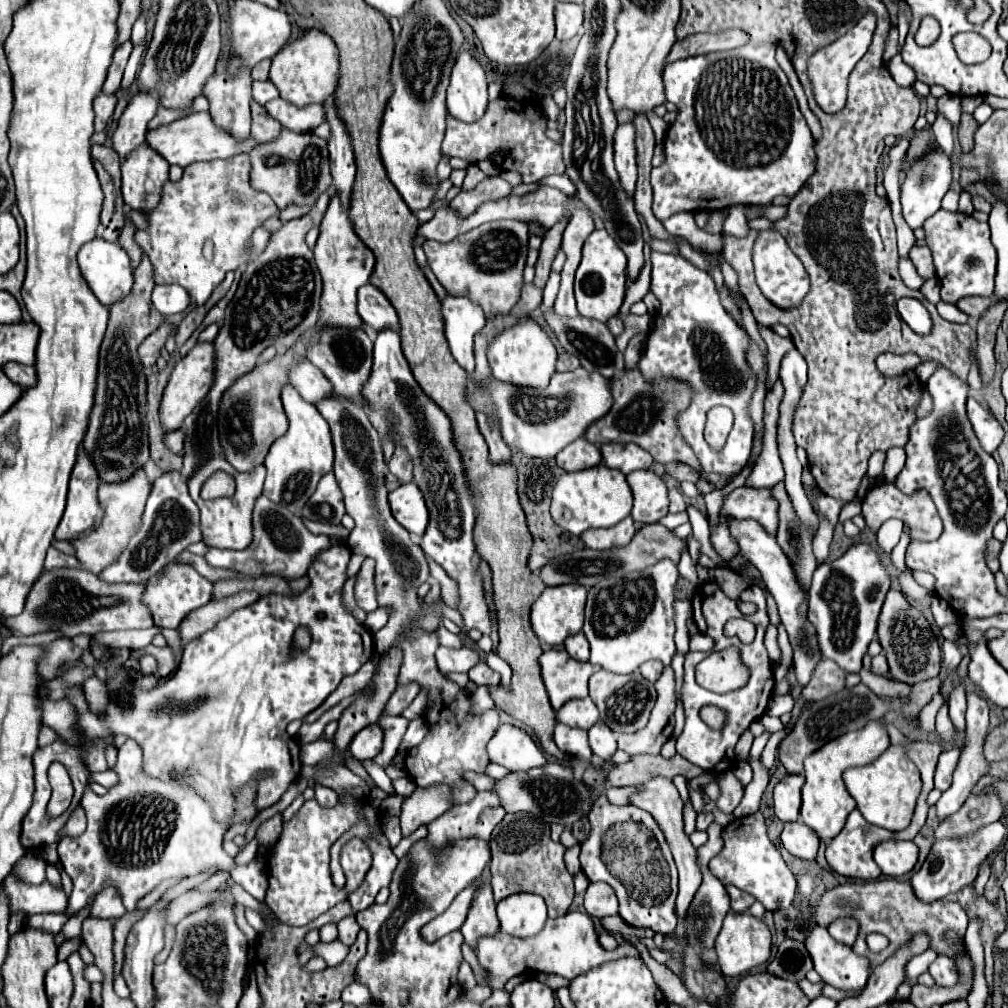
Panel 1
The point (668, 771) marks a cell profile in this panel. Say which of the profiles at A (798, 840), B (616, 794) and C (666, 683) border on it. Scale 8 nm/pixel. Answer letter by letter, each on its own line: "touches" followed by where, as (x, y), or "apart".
A: apart
B: touches (622, 786)
C: touches (645, 754)

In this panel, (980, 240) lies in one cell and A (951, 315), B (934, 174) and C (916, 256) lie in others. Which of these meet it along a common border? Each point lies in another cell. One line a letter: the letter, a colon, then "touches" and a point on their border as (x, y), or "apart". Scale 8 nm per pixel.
A: touches (947, 302)
B: touches (927, 218)
C: touches (932, 259)

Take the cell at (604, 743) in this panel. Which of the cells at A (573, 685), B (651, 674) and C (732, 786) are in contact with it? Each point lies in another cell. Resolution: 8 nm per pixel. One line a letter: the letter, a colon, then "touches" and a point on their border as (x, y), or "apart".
A: apart
B: apart
C: apart

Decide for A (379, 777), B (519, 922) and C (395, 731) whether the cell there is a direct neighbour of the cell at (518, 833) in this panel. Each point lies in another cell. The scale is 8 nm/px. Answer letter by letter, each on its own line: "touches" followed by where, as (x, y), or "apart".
A: apart
B: touches (530, 892)
C: apart

